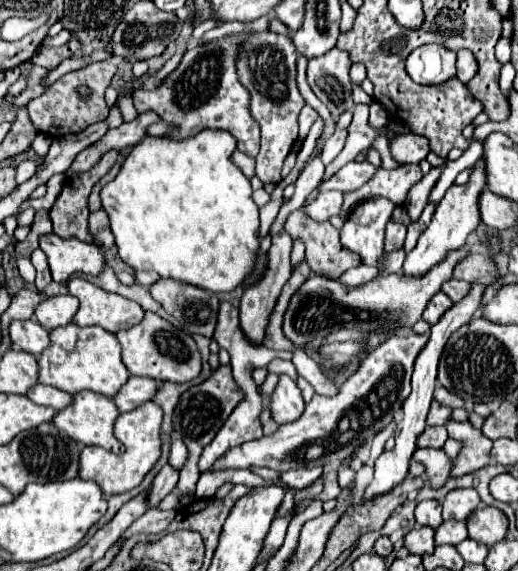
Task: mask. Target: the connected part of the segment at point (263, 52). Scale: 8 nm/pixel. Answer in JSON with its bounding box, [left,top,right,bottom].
[236,31,304,183]

